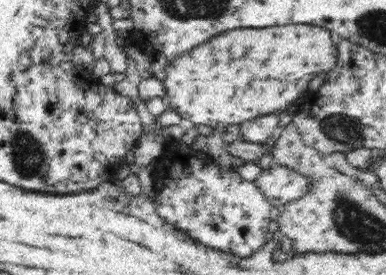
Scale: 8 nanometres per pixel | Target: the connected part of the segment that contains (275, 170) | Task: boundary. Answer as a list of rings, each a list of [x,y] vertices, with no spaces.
[[[273,164],[255,181],[271,207],[281,208],[311,192],[313,182],[294,169]]]

